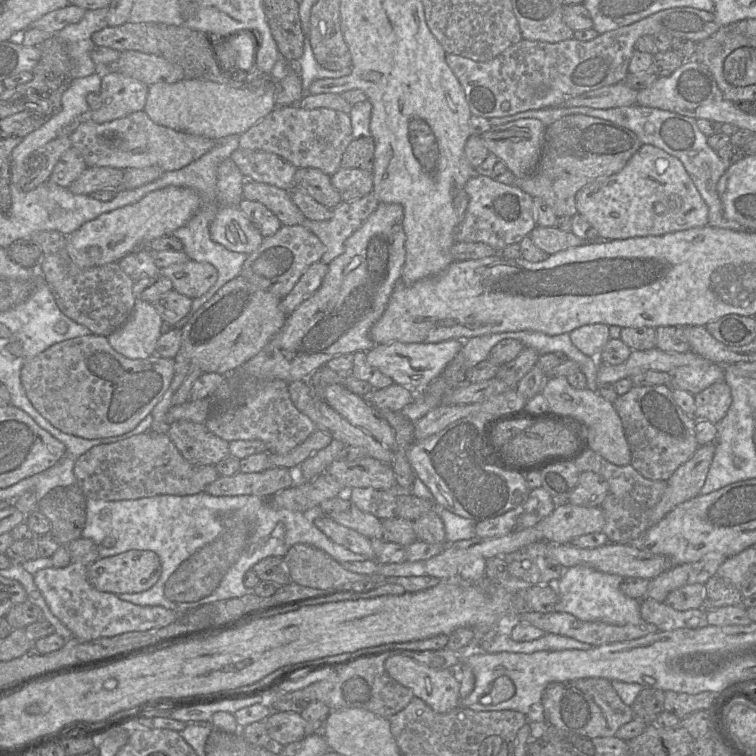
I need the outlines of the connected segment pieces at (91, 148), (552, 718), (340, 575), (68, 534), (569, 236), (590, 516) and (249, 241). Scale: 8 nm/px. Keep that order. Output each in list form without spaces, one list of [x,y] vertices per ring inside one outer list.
[[[143,110],[101,124],[83,118],[70,135],[70,139],[71,147],[80,152],[87,167],[111,167],[124,170],[156,166],[164,172],[179,170],[199,159],[213,148],[216,141],[158,125]]]
[[[605,678],[551,683],[543,693],[541,707],[549,725],[591,738],[615,736],[621,726],[634,719],[631,706],[621,700],[611,681]]]
[[[299,543],[293,545],[282,559],[291,580],[304,587],[320,590],[335,589],[340,586],[349,588],[353,583],[361,581],[366,577],[365,575],[344,569],[339,562],[326,552],[307,544]]]
[[[75,484],[57,486],[38,501],[37,510],[50,521],[50,534],[60,545],[81,537],[86,523],[86,500]]]
[[[537,225],[529,234],[533,243],[548,255],[555,254],[559,251],[581,246],[585,244],[592,244],[586,242],[585,239],[577,237],[575,234],[565,232],[557,227],[543,227]]]
[[[560,502],[553,512],[543,518],[535,527],[541,532],[543,540],[558,544],[571,543],[579,536],[602,532],[605,525],[605,516],[601,507],[586,507]]]
[[[221,206],[209,230],[214,242],[247,255],[257,250],[264,238],[238,206]]]

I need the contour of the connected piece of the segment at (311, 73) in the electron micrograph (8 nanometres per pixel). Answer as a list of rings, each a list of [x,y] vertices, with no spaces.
[[[304,37],[303,55],[297,62],[291,64],[296,65],[296,71],[301,77],[303,97],[305,95],[312,95],[307,94],[307,92],[313,81],[324,78],[341,78],[350,75],[352,72],[352,65],[351,67],[346,67],[340,71],[326,70],[321,67],[314,57],[309,37]]]

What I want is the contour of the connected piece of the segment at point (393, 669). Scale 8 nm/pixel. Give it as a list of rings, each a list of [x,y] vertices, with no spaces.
[[[402,655],[389,657],[385,669],[391,678],[409,688],[414,697],[424,701],[436,713],[447,713],[459,706],[457,669],[435,670]]]

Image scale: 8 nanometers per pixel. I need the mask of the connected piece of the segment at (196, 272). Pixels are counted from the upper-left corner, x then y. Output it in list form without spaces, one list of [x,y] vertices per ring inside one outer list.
[[[191,259],[160,270],[163,276],[170,279],[175,291],[191,299],[205,294],[218,278],[218,272],[212,264]]]

